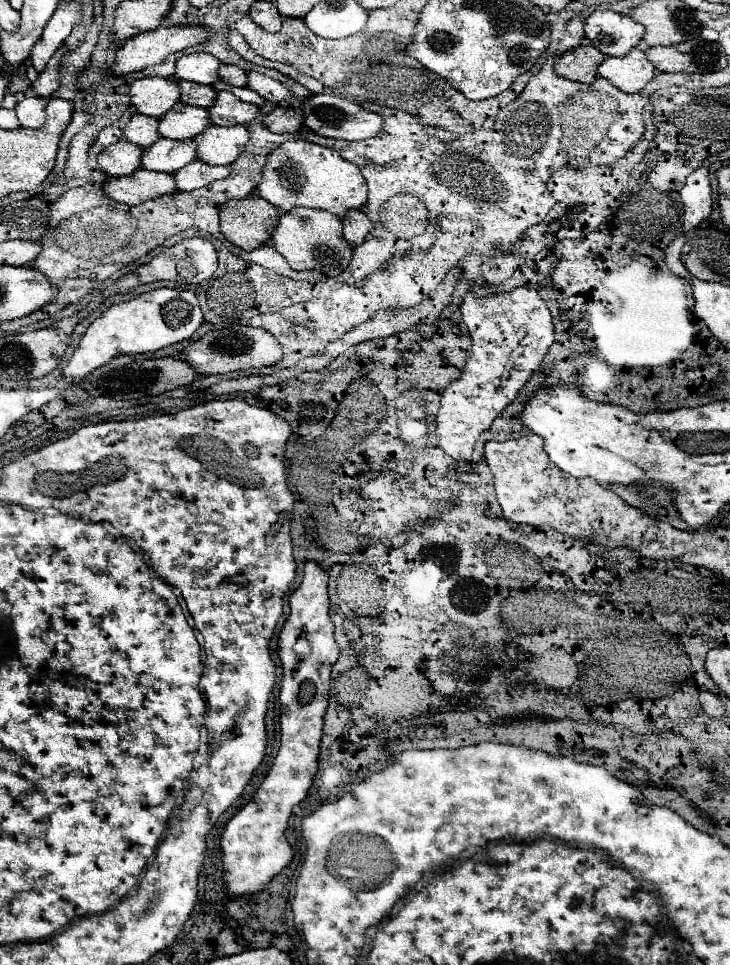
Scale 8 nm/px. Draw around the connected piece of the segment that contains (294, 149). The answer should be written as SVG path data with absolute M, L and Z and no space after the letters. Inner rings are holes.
M303 139L285 141L267 157L267 165L263 169L263 181L259 183L257 189L263 199L267 199L275 207L279 207L283 213L287 213L295 207L313 207L313 209L325 209L325 211L337 215L339 219L343 219L349 209L359 209L367 203L367 183L365 183L359 167L345 161L335 149L327 149L327 147L315 145L315 143L309 143Z

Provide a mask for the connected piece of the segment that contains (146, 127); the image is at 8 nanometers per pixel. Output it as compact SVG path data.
M133 115L133 119L123 129L123 135L125 135L127 141L131 141L135 145L151 147L157 139L161 139L161 135L157 131L157 125L159 125L159 119L155 119L155 117Z

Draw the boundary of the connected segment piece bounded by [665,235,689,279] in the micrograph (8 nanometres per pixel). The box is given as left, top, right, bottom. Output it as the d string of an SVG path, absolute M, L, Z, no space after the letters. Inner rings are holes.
M677 235L675 241L673 241L673 243L667 247L667 251L665 251L665 263L667 263L667 267L669 267L675 275L689 279L689 271L687 271L685 265L681 263L681 245L683 245L683 239L681 239L681 235Z

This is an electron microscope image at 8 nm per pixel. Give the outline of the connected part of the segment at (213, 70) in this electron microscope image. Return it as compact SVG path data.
M191 53L183 55L177 59L175 67L175 79L187 79L193 83L203 83L203 85L213 85L219 75L221 61L209 53Z

